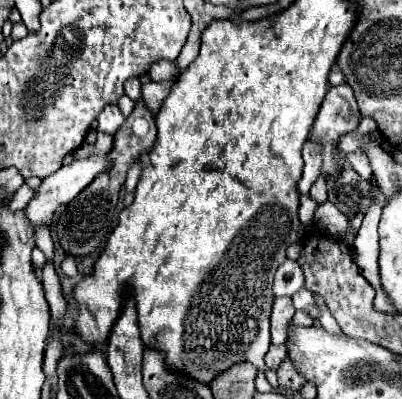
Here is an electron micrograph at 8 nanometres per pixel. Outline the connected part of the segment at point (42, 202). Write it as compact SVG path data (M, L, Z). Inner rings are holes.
M110 153L106 155L88 155L88 157L82 157L82 159L76 159L72 161L70 165L62 165L60 171L56 171L52 177L46 177L40 185L40 189L36 191L36 197L28 203L28 207L24 209L32 227L38 227L38 225L46 225L50 227L52 225L52 219L54 219L54 211L56 207L60 205L66 205L70 203L84 187L88 187L100 173L108 171L112 167L112 159L110 159Z

